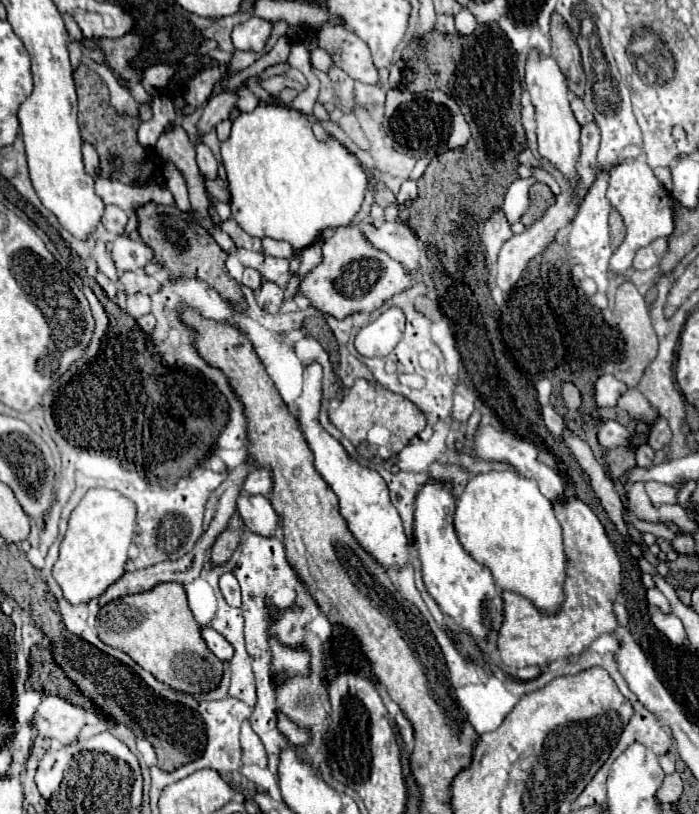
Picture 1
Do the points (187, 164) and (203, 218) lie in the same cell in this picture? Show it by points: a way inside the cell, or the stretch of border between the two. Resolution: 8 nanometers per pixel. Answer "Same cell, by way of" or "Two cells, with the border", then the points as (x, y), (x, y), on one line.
Same cell, by way of (198, 191)

